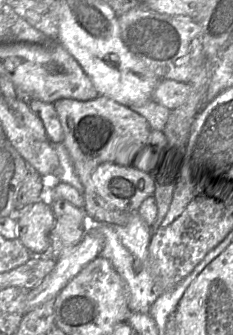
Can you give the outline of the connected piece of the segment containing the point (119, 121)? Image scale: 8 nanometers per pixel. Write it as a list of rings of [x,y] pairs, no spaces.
[[[103,95],[89,101],[64,98],[56,101],[54,106],[64,132],[63,144],[84,187],[84,211],[92,226],[127,224],[135,213],[122,212],[107,203],[97,194],[91,176],[105,162],[136,160],[149,141],[151,128],[147,120],[131,107]]]

